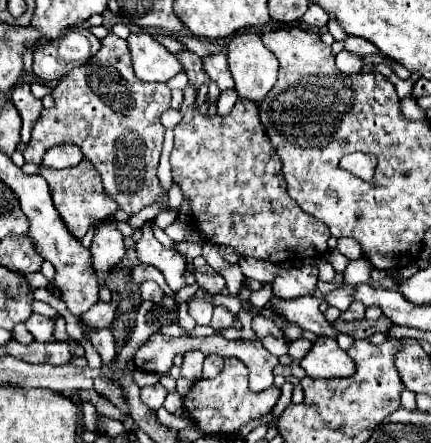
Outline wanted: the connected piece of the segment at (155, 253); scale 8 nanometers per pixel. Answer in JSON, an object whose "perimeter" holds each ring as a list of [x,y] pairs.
{"perimeter":[[[146,222],[142,228],[142,238],[136,242],[136,258],[142,264],[158,268],[166,284],[172,292],[178,292],[186,286],[184,274],[186,274],[186,258],[174,252],[172,248],[164,248],[154,236],[152,236],[152,222]]]}

